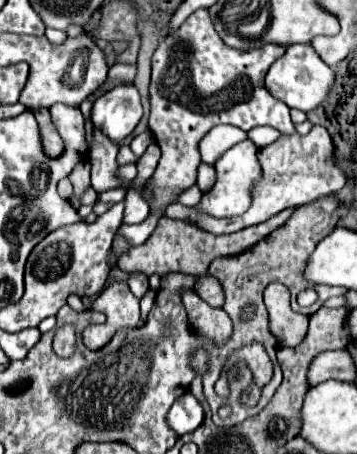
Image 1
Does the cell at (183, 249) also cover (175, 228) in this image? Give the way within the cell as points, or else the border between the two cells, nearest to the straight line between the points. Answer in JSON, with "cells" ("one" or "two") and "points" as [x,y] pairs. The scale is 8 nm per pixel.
{"cells":"one","points":[[181,237]]}

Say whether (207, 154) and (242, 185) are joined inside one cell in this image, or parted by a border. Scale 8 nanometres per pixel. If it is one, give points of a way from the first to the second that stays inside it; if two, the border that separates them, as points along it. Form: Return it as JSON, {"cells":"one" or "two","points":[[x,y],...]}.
{"cells":"two","points":[[213,165],[227,149],[248,138]]}

